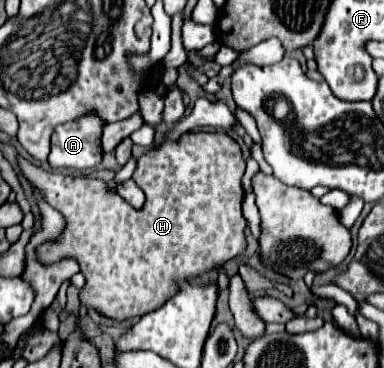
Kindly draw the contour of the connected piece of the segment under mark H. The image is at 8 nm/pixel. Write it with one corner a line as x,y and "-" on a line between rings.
191,131
185,133
179,143
163,143
163,147
147,151
143,157
139,157
135,183
147,195
141,211
125,203
117,193
109,189
105,181
45,171
23,157
19,157
19,167
23,169
25,177
31,179
31,183
39,191
43,191
47,203
61,211
67,219
63,241
39,247
41,261
47,263
59,261
59,257
75,257
81,265
81,273
87,277
87,285
81,289
81,303
99,309
105,317
125,321
151,313
175,293
177,281
193,279
207,269
213,269
219,263
225,263
245,253
245,219
241,213
241,203
245,195
241,185
245,159
237,141
233,141
227,133

